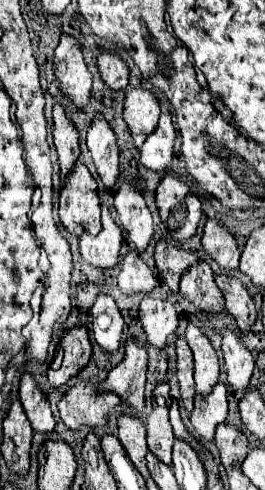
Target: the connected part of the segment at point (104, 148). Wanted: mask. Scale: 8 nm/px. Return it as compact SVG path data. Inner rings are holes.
M93 119L93 125L87 131L87 149L105 189L113 189L119 175L119 149L115 133L105 119Z

